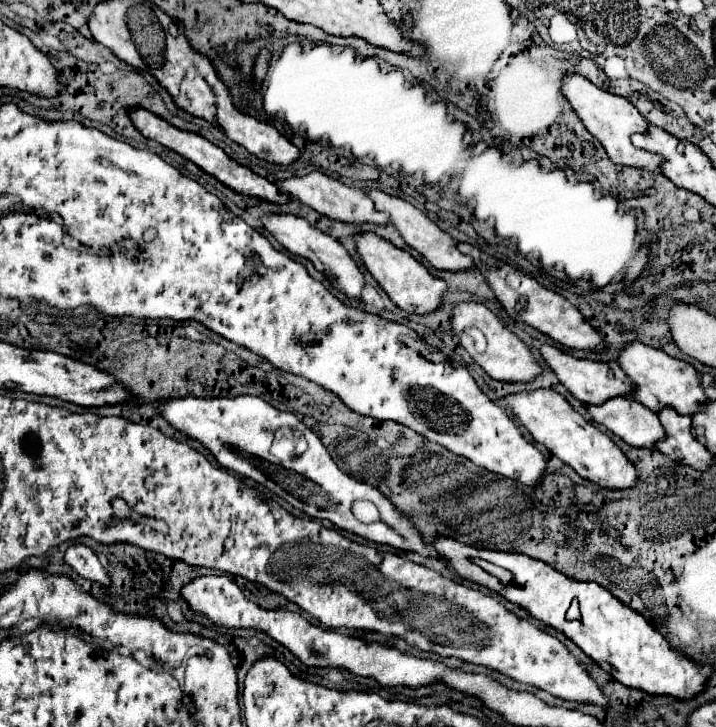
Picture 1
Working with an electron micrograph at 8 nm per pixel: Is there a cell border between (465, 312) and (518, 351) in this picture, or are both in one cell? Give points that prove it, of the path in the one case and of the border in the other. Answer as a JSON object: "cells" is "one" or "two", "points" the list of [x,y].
{"cells":"one","points":[[489,334]]}

